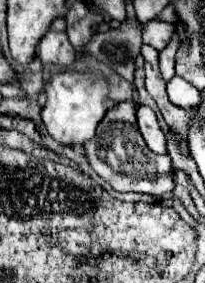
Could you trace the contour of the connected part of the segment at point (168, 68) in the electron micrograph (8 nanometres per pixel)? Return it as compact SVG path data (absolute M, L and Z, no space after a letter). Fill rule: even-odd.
M179 34L173 36L171 44L159 52L159 70L165 82L169 82L175 76L175 54L179 48Z

